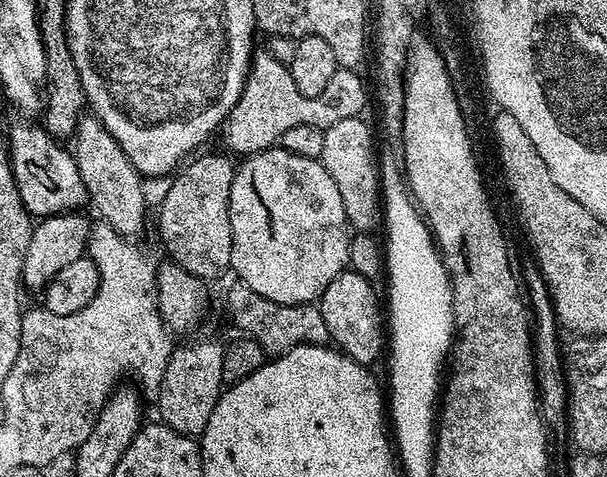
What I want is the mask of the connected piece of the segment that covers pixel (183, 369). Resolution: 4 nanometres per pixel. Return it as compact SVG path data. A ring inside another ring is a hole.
M209 338L176 345L159 383L158 419L183 436L202 437L205 426L213 414L215 404L225 388L223 378L224 345Z

